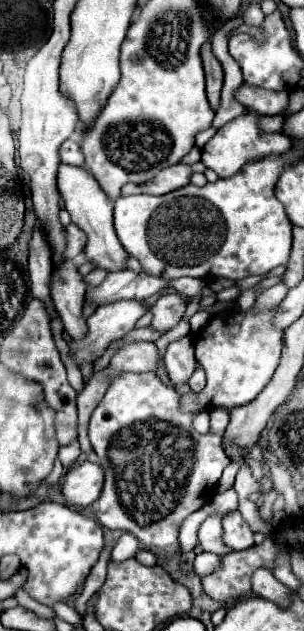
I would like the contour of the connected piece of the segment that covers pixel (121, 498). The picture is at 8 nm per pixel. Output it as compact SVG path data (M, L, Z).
M124 372L110 384L90 418L90 442L104 468L104 488L92 506L96 518L104 528L130 530L138 538L140 550L156 554L162 568L180 554L178 530L182 520L200 510L214 496L216 482L230 464L222 450L222 436L198 434L192 426L194 416L192 412L182 412L180 394L164 384L154 372Z

